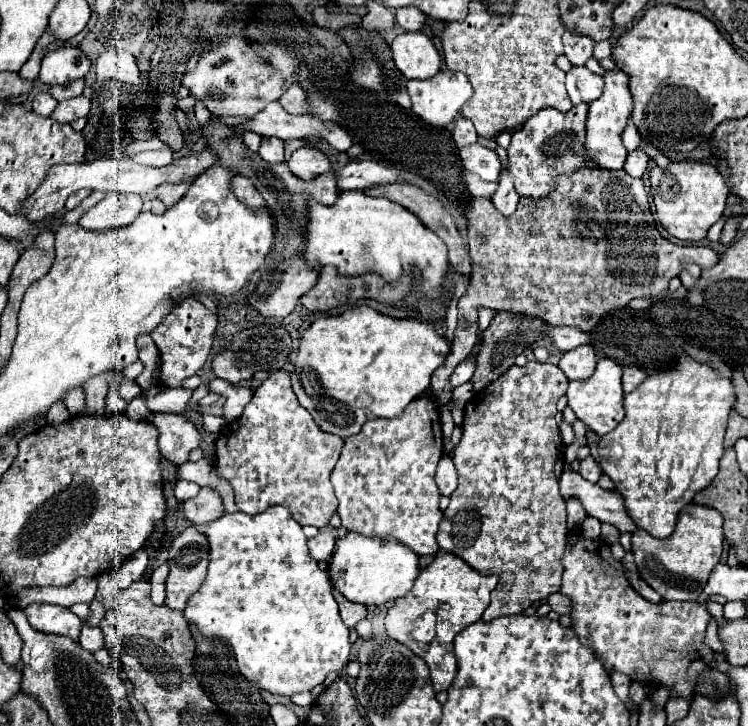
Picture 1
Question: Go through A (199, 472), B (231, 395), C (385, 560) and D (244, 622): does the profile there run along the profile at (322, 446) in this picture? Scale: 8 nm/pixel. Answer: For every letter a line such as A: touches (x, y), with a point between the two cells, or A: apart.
A: touches (227, 480)
B: touches (243, 411)
C: apart
D: touches (269, 507)

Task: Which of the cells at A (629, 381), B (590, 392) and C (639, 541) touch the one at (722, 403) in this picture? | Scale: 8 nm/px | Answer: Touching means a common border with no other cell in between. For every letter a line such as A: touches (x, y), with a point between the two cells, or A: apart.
A: touches (637, 387)
B: touches (620, 420)
C: touches (672, 530)

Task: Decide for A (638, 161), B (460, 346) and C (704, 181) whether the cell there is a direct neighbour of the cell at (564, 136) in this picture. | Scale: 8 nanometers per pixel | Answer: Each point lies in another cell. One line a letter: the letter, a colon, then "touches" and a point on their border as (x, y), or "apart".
A: apart
B: touches (556, 184)
C: apart

